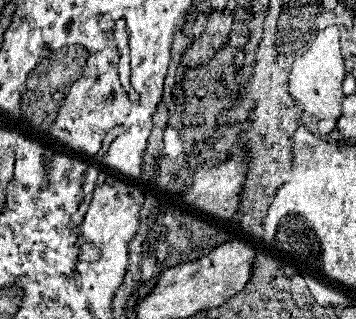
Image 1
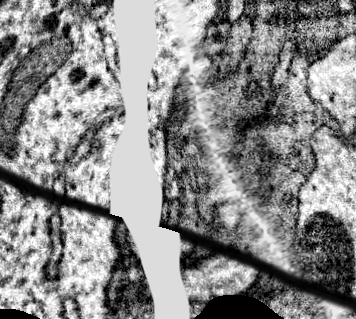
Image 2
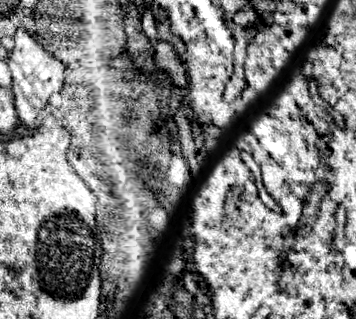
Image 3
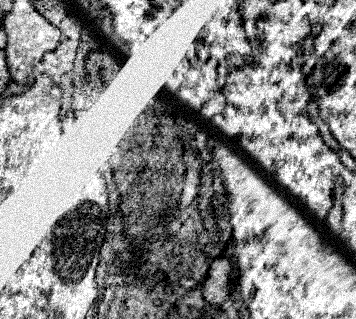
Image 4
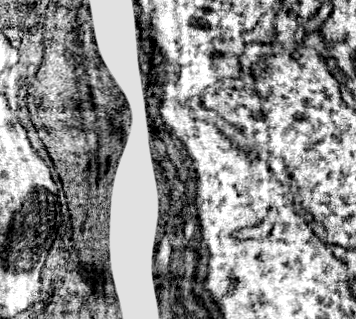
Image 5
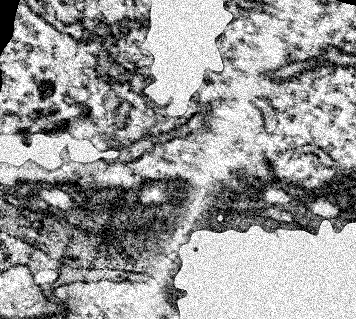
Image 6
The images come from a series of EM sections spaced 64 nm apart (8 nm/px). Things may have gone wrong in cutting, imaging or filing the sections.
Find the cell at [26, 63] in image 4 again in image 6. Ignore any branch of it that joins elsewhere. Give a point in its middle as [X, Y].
[14, 295]

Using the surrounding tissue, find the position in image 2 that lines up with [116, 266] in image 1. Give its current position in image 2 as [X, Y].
[97, 253]

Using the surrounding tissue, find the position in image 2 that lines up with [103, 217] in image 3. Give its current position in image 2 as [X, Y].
[293, 213]

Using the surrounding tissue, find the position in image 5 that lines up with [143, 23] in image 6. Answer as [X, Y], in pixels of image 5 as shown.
[335, 82]

